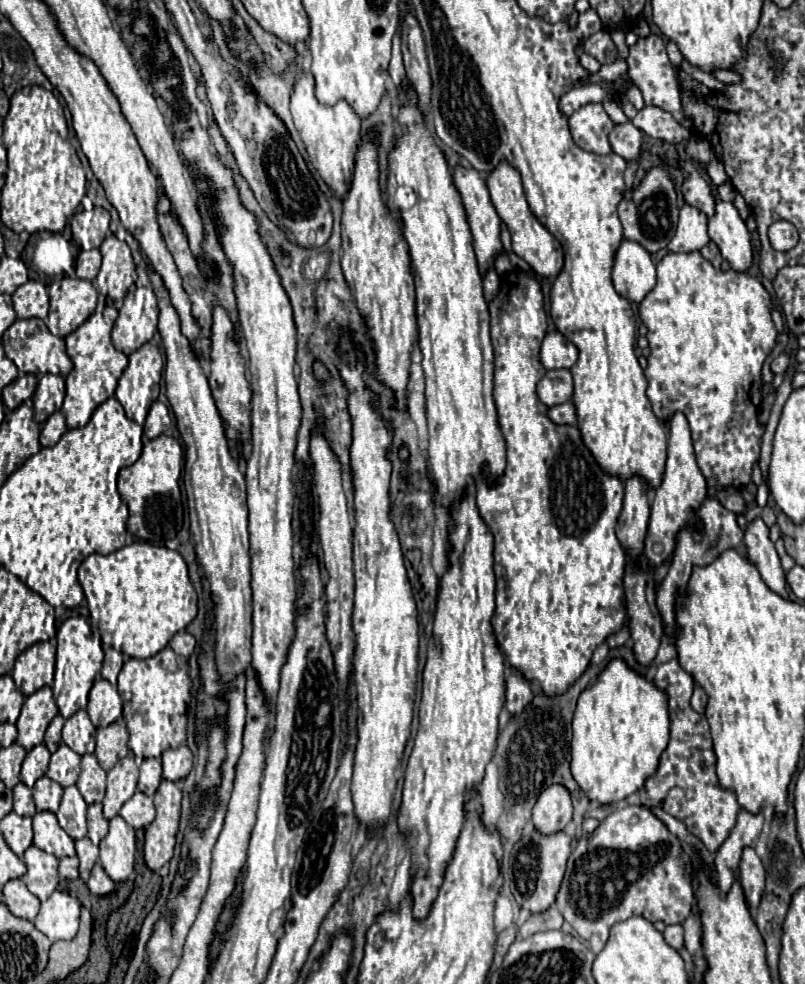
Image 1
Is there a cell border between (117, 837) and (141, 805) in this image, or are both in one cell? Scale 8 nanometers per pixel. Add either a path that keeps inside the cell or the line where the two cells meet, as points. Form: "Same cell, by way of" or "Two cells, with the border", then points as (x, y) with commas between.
Two cells, with the border (119, 815), (122, 818), (124, 818), (124, 820), (133, 829), (135, 829), (135, 831)

